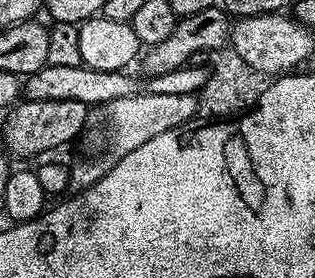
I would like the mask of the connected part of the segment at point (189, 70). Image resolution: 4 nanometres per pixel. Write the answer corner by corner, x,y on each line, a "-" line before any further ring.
46,65
25,79
23,97
30,101
79,101
87,106
105,106
116,98
134,97
140,93
152,94
196,94
205,88
209,80
209,71
201,66
187,66
169,71
168,74
146,76
144,80
134,80
126,74
110,71
96,71
82,65
52,66

